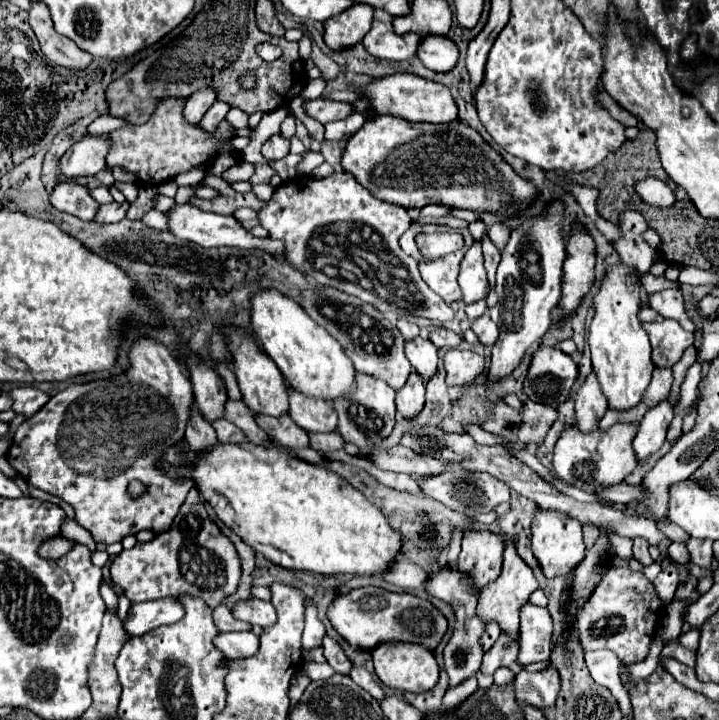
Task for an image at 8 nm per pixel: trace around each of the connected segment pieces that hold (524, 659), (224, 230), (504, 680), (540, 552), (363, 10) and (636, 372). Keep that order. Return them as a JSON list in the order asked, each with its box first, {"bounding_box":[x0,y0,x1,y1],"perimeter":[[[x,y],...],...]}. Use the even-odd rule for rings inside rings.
[{"bounding_box":[518,605,552,665],"perimeter":[[[526,605],[522,611],[522,629],[520,629],[520,649],[518,665],[526,663],[548,663],[552,653],[552,619],[548,609]]]},{"bounding_box":[168,203,286,257],"perimeter":[[[184,203],[182,207],[176,207],[168,213],[168,227],[172,231],[172,235],[176,235],[178,239],[186,239],[186,241],[192,241],[200,247],[222,247],[222,245],[228,245],[228,247],[238,247],[238,249],[246,249],[246,251],[264,251],[264,253],[270,253],[274,257],[278,255],[284,255],[286,253],[286,245],[278,239],[260,239],[260,237],[254,237],[248,229],[244,229],[234,215],[216,215],[216,213],[206,213],[206,211],[200,211],[188,203]]]},{"bounding_box":[494,667,514,685],"perimeter":[[[508,667],[496,669],[496,673],[494,673],[494,683],[496,685],[508,685],[510,681],[514,681],[514,671],[512,669],[508,669]]]},{"bounding_box":[532,507,586,577],"perimeter":[[[536,507],[532,519],[532,551],[546,577],[568,575],[586,555],[586,547],[582,543],[582,523],[574,517],[562,517],[558,511]]]},{"bounding_box":[324,3,372,49],"perimeter":[[[354,3],[342,15],[324,21],[324,43],[330,49],[346,49],[356,45],[372,27],[372,7]]]},{"bounding_box":[588,265,654,411],"perimeter":[[[626,265],[610,267],[598,295],[594,297],[594,303],[596,315],[592,319],[588,335],[592,367],[598,377],[600,389],[608,399],[608,409],[630,411],[642,401],[654,373],[654,363],[650,359],[650,341],[638,321],[640,285],[636,271],[630,271],[630,267]]]}]

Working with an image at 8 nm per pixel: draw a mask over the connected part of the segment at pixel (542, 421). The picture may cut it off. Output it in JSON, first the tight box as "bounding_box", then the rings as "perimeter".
{"bounding_box":[518,399,558,445],"perimeter":[[[524,399],[524,409],[522,409],[522,425],[518,431],[518,439],[522,443],[534,443],[542,445],[548,429],[552,423],[558,419],[558,411],[546,405],[538,405],[532,401]]]}

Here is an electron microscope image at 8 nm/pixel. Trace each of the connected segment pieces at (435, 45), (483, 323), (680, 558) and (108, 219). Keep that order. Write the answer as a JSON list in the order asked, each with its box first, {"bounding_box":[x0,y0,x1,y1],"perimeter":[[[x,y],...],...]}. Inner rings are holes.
[{"bounding_box":[418,35,458,73],"perimeter":[[[426,35],[418,45],[418,59],[428,69],[446,73],[458,61],[458,47],[444,35]]]},{"bounding_box":[472,313,498,345],"perimeter":[[[486,313],[472,323],[472,331],[478,335],[482,345],[494,345],[498,341],[498,327]]]},{"bounding_box":[668,543,688,563],"perimeter":[[[672,543],[670,549],[668,549],[670,557],[676,561],[676,563],[688,563],[688,551],[686,551],[686,545],[684,543]]]},{"bounding_box":[94,201,128,223],"perimeter":[[[128,201],[126,203],[110,203],[110,205],[100,205],[100,209],[96,211],[94,221],[96,223],[118,223],[124,219],[128,209]]]}]

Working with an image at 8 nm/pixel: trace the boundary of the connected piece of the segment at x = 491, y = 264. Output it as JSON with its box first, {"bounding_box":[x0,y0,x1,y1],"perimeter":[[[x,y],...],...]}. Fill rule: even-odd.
{"bounding_box":[482,233,500,291],"perimeter":[[[484,233],[484,237],[482,237],[482,253],[484,256],[484,267],[486,267],[486,273],[488,273],[488,285],[490,285],[488,289],[492,291],[496,267],[500,263],[500,249],[490,241],[488,233]]]}

